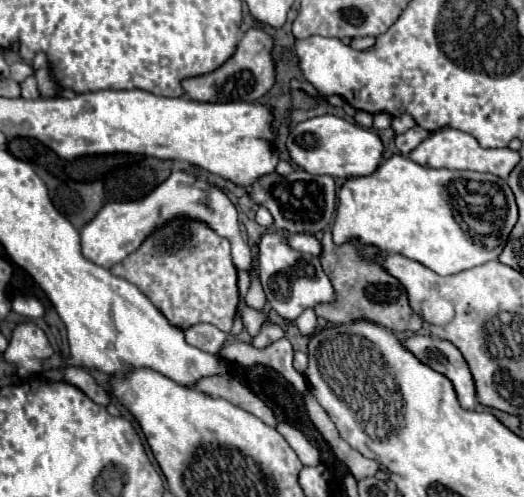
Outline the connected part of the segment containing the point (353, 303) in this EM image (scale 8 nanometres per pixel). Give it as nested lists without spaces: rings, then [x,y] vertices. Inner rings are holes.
[[[325,231],[321,237],[323,243],[323,255],[321,255],[321,265],[327,273],[327,277],[333,283],[335,297],[337,301],[333,303],[321,303],[315,307],[317,317],[323,317],[329,323],[351,323],[355,319],[369,319],[379,325],[385,325],[391,331],[411,331],[417,333],[423,327],[421,317],[409,307],[407,293],[403,285],[391,277],[385,269],[381,269],[375,263],[367,263],[359,259],[359,253],[351,243],[345,243],[337,247],[331,241],[331,233]]]

